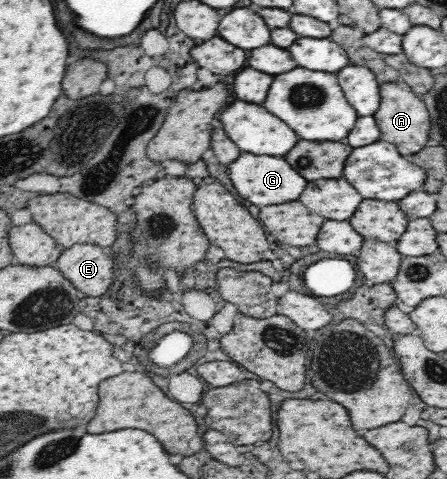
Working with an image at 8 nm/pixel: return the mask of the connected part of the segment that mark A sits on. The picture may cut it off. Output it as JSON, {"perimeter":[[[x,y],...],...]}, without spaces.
{"perimeter":[[[401,80],[379,83],[380,104],[377,112],[372,114],[377,120],[380,139],[394,144],[406,158],[419,152],[429,143],[428,131],[431,130],[431,119],[426,104],[411,87]]]}

